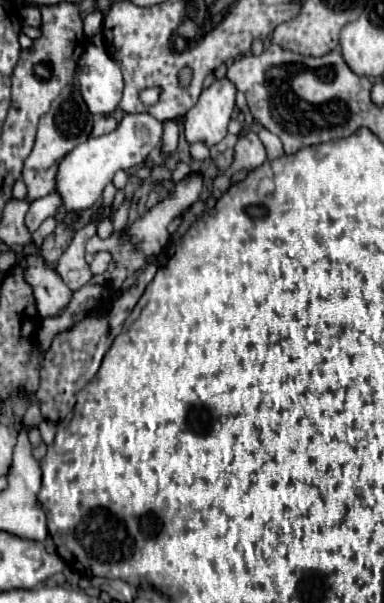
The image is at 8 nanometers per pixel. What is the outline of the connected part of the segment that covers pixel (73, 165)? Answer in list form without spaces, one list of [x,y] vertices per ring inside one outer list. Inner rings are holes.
[[[135,113],[125,115],[119,123],[119,127],[107,135],[101,137],[89,137],[85,143],[77,145],[73,153],[65,155],[57,169],[57,189],[55,193],[61,197],[61,209],[57,209],[55,219],[63,221],[71,213],[79,213],[83,209],[89,209],[101,199],[101,193],[107,183],[113,181],[113,175],[119,169],[129,171],[135,165],[143,165],[151,153],[161,141],[163,135],[163,123],[157,121],[149,113]]]

